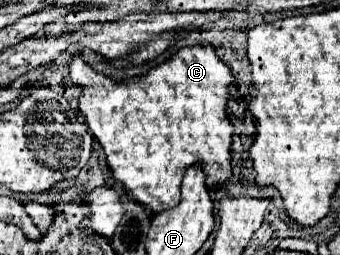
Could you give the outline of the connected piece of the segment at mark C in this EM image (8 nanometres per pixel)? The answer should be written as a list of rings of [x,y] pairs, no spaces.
[[[192,46],[176,52],[168,62],[152,68],[146,76],[130,82],[116,84],[108,76],[96,74],[80,56],[70,62],[72,82],[80,82],[80,114],[84,116],[94,138],[102,144],[112,176],[132,194],[134,202],[142,204],[152,214],[164,212],[178,206],[180,182],[184,172],[200,164],[206,174],[206,186],[210,190],[224,188],[232,176],[230,168],[230,144],[232,144],[232,122],[228,114],[228,88],[236,84],[230,68],[216,56],[212,46]]]

